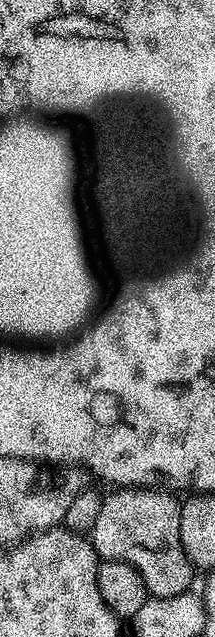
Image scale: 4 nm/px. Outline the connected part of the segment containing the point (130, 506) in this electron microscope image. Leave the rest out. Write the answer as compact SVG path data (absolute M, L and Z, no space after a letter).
M118 488L110 495L107 493L102 499L102 507L100 508L100 516L96 519L96 524L90 530L88 535L91 542L94 543L94 550L98 554L99 559L107 562L123 562L128 564L132 568L136 568L136 572L140 572L140 576L144 580L146 585L146 593L151 598L167 598L168 596L180 596L181 594L187 593L191 589L190 586L194 582L196 577L196 571L193 564L188 560L188 556L184 552L184 544L180 540L180 512L182 511L179 499L174 499L173 493L167 492L162 488Z

